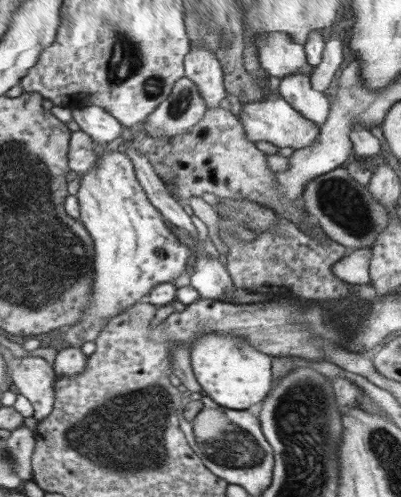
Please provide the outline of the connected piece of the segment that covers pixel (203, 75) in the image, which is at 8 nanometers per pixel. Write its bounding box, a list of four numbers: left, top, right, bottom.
[183,40,224,108]

